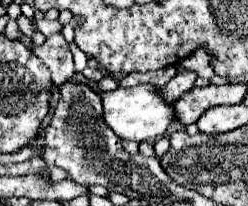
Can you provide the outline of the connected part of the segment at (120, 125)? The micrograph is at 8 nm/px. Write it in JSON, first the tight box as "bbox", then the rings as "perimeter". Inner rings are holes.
{"bbox":[103,84,175,142],"perimeter":[[[139,84],[133,88],[117,88],[113,92],[103,92],[103,120],[115,134],[119,134],[125,140],[135,142],[153,142],[161,138],[167,130],[167,126],[175,120],[175,108],[173,104],[165,102],[161,88],[153,84]]]}

